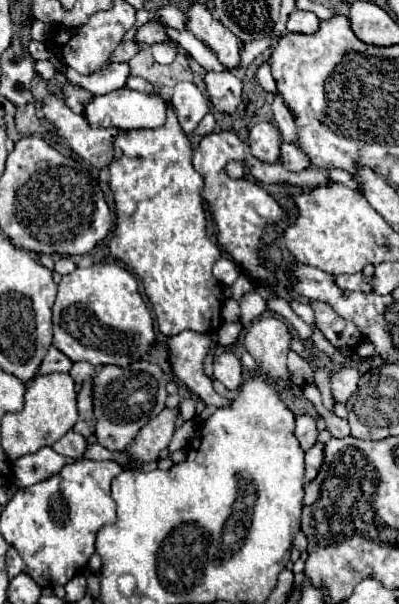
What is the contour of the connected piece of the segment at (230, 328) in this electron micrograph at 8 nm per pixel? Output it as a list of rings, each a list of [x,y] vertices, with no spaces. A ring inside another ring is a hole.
[[[240,321],[223,324],[218,331],[218,344],[224,347],[231,346],[238,339],[242,328]]]

